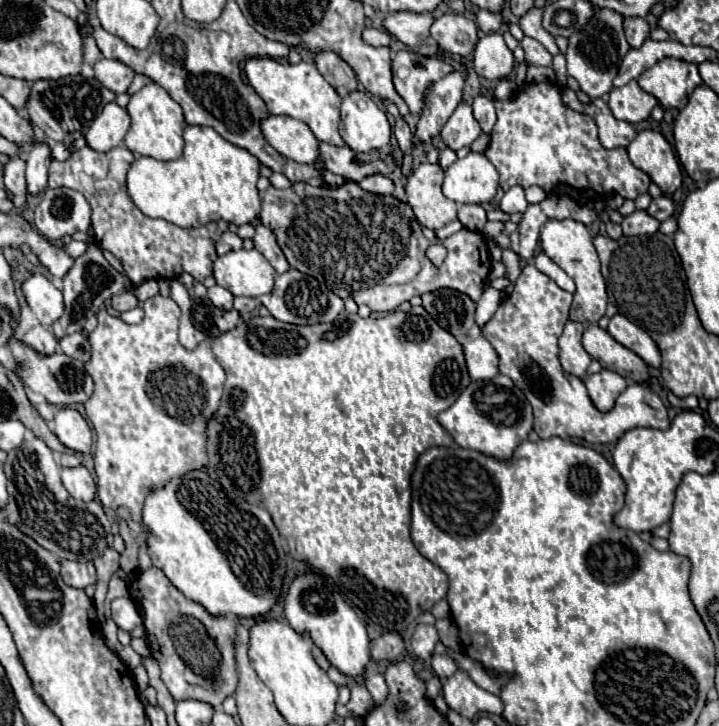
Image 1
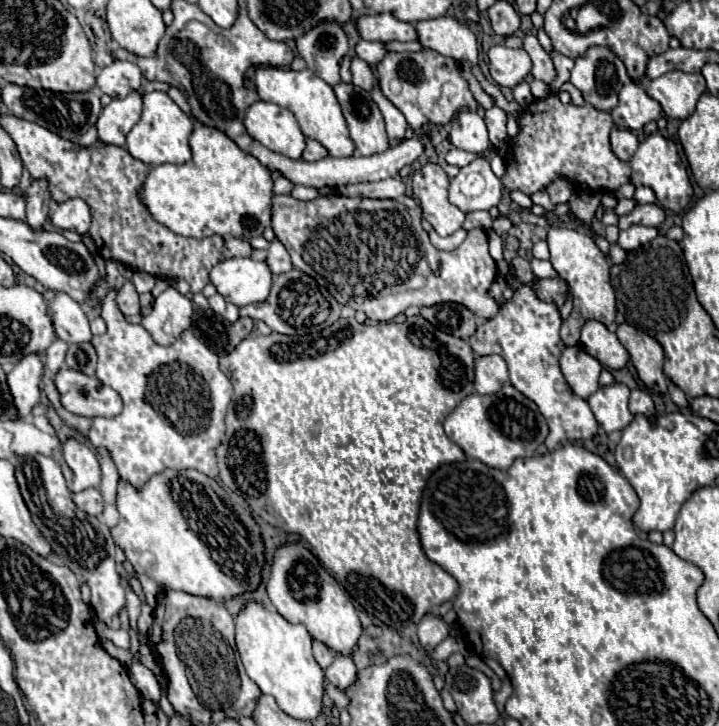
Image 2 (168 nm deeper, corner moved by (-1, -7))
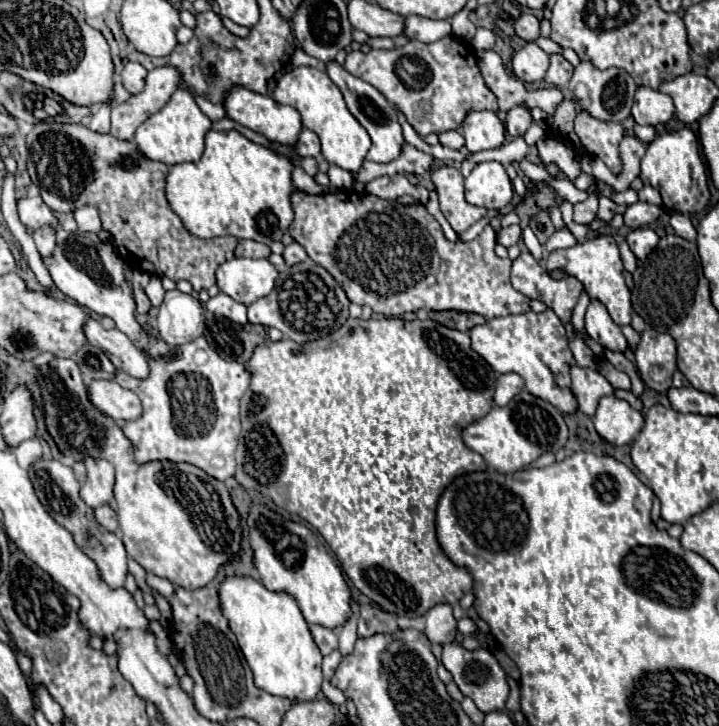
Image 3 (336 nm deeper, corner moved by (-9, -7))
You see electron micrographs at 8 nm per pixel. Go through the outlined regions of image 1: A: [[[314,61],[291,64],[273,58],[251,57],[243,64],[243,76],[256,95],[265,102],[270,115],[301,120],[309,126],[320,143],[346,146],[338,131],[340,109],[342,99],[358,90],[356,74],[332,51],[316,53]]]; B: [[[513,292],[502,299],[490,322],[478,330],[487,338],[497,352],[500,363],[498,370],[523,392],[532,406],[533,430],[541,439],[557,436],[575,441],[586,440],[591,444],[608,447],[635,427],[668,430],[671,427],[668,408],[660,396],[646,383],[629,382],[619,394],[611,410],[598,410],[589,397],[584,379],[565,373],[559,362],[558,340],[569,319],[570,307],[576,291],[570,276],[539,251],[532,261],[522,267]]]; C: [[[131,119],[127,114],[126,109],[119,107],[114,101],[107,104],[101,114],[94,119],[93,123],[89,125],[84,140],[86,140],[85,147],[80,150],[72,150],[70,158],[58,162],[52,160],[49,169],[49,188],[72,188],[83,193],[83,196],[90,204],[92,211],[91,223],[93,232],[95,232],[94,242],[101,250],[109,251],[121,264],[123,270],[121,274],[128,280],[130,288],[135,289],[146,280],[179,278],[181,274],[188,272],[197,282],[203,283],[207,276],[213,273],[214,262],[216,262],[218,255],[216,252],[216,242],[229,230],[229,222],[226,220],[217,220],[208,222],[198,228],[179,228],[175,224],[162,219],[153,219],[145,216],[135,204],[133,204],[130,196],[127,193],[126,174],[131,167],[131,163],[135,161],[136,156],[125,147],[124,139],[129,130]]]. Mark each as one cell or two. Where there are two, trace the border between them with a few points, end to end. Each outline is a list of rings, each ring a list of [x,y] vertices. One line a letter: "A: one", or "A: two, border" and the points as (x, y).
A: two, border (314, 63), (320, 75), (341, 99)
B: two, border (532, 260), (538, 269), (546, 273), (560, 287), (573, 294)
C: two, border (122, 144), (102, 152), (86, 145)

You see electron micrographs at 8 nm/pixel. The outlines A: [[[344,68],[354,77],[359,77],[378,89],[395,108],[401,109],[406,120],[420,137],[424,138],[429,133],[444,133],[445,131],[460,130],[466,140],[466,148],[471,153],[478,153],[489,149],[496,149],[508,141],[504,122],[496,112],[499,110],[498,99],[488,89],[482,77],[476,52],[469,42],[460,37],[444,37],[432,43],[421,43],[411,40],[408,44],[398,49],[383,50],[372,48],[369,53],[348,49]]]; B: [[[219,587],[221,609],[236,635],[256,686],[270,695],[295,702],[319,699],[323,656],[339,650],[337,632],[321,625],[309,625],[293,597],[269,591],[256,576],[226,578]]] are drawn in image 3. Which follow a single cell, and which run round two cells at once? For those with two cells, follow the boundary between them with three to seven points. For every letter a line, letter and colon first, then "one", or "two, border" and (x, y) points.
A: two, border (495, 113), (487, 109), (472, 110), (461, 122), (460, 129)
B: two, border (309, 625), (311, 636), (323, 655)

